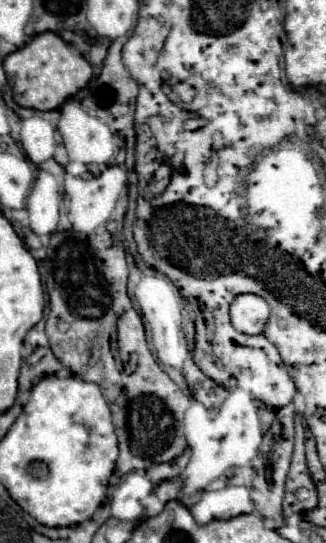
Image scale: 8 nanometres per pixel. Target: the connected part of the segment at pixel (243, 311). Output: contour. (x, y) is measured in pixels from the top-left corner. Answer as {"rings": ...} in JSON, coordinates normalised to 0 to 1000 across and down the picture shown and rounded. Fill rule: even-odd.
{"rings":[[[727,543],[709,558],[709,595],[758,617],[807,613],[825,587],[825,562],[794,543]]]}

